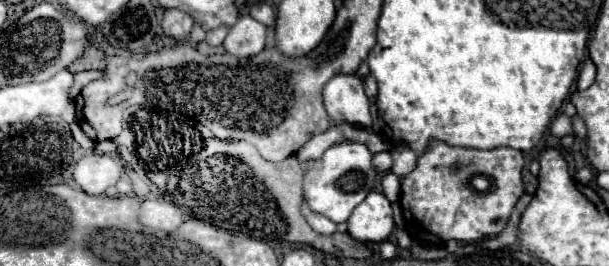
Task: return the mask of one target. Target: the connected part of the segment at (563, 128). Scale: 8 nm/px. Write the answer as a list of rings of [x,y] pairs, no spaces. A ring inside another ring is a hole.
[[[559,114],[553,124],[551,124],[551,134],[557,136],[557,138],[563,138],[567,134],[573,134],[573,128],[571,128],[571,118],[567,114]]]

